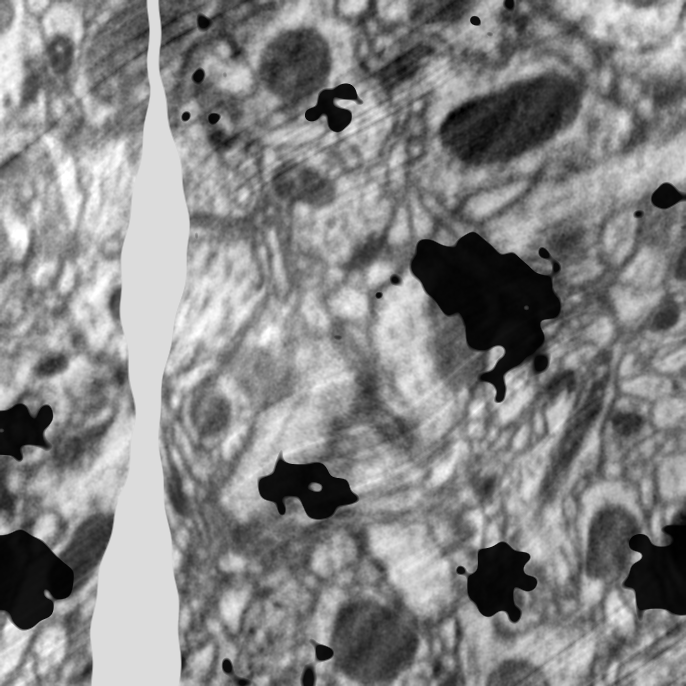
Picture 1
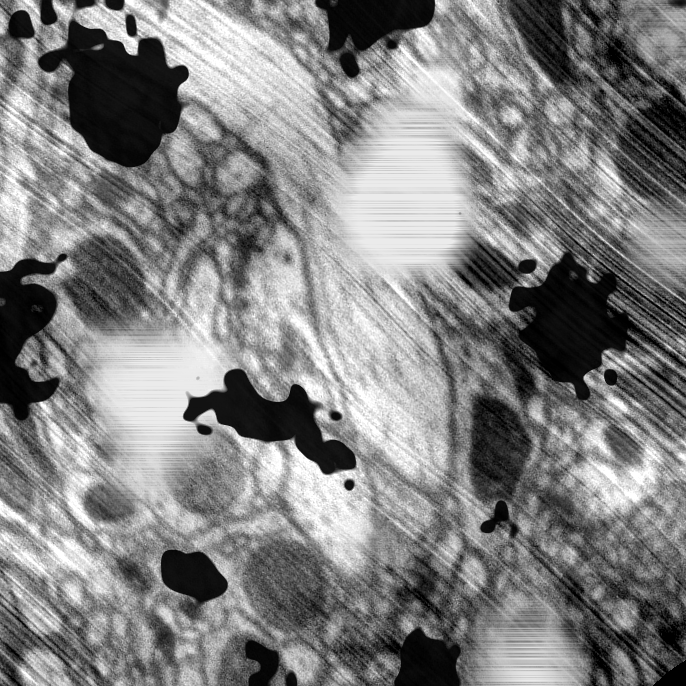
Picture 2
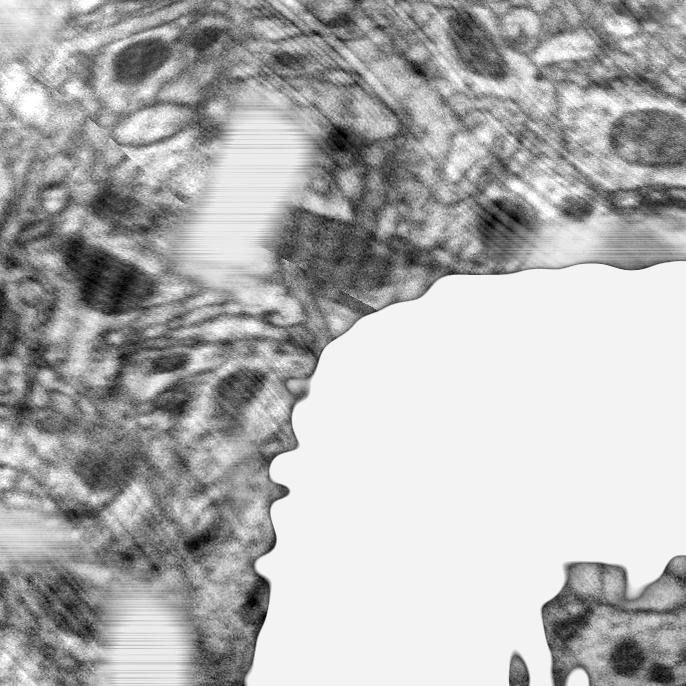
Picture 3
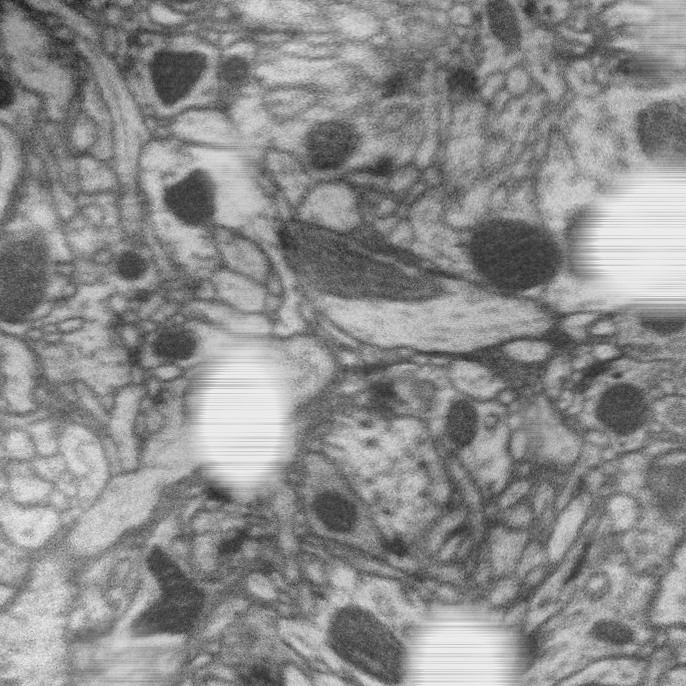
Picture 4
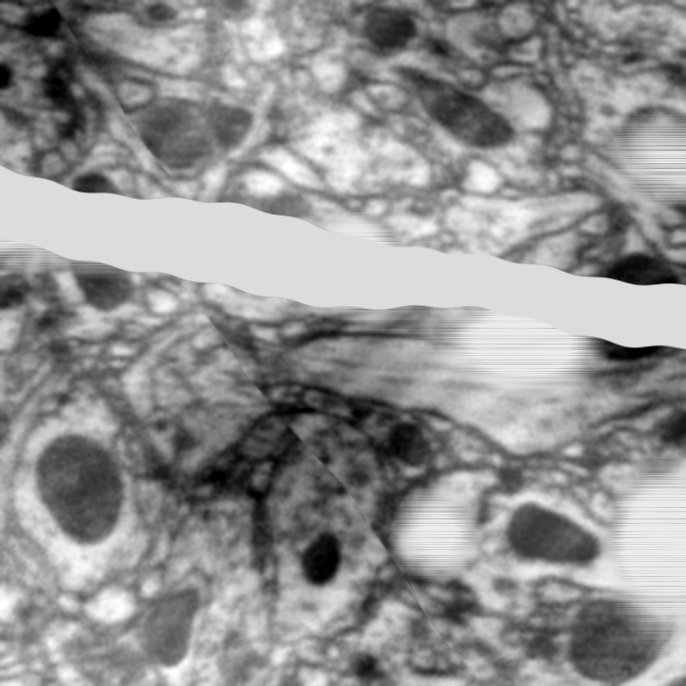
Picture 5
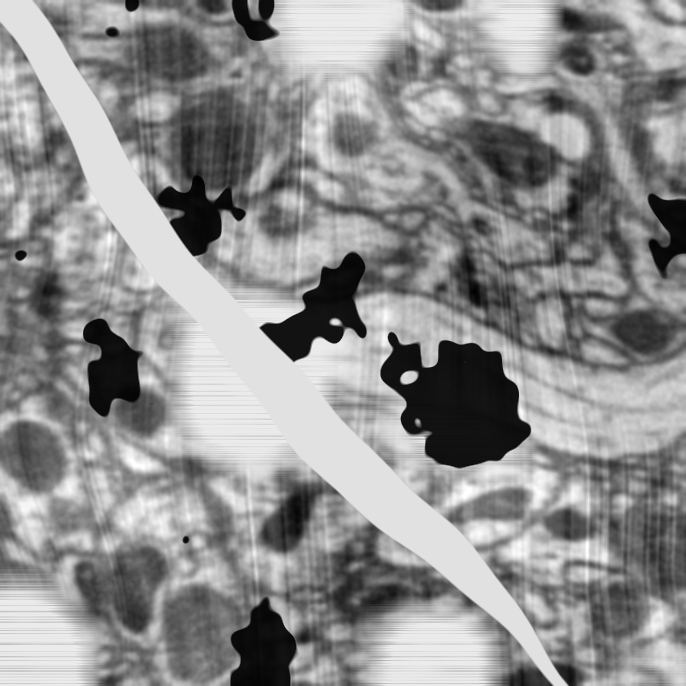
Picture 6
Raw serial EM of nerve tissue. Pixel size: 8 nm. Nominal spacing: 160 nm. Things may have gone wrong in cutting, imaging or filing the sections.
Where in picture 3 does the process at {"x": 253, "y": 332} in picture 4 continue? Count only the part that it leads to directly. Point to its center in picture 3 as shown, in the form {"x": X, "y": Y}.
{"x": 226, "y": 328}

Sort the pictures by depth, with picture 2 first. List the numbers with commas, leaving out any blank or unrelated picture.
2, 6, 5, 1, 3, 4

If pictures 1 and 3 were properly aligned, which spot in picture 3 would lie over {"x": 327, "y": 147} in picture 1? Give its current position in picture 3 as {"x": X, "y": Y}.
{"x": 186, "y": 403}

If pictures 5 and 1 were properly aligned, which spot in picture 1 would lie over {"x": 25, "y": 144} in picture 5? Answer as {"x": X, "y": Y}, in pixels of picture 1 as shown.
{"x": 629, "y": 35}

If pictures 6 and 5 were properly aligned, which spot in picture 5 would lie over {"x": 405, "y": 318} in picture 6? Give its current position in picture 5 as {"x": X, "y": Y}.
{"x": 347, "y": 351}

